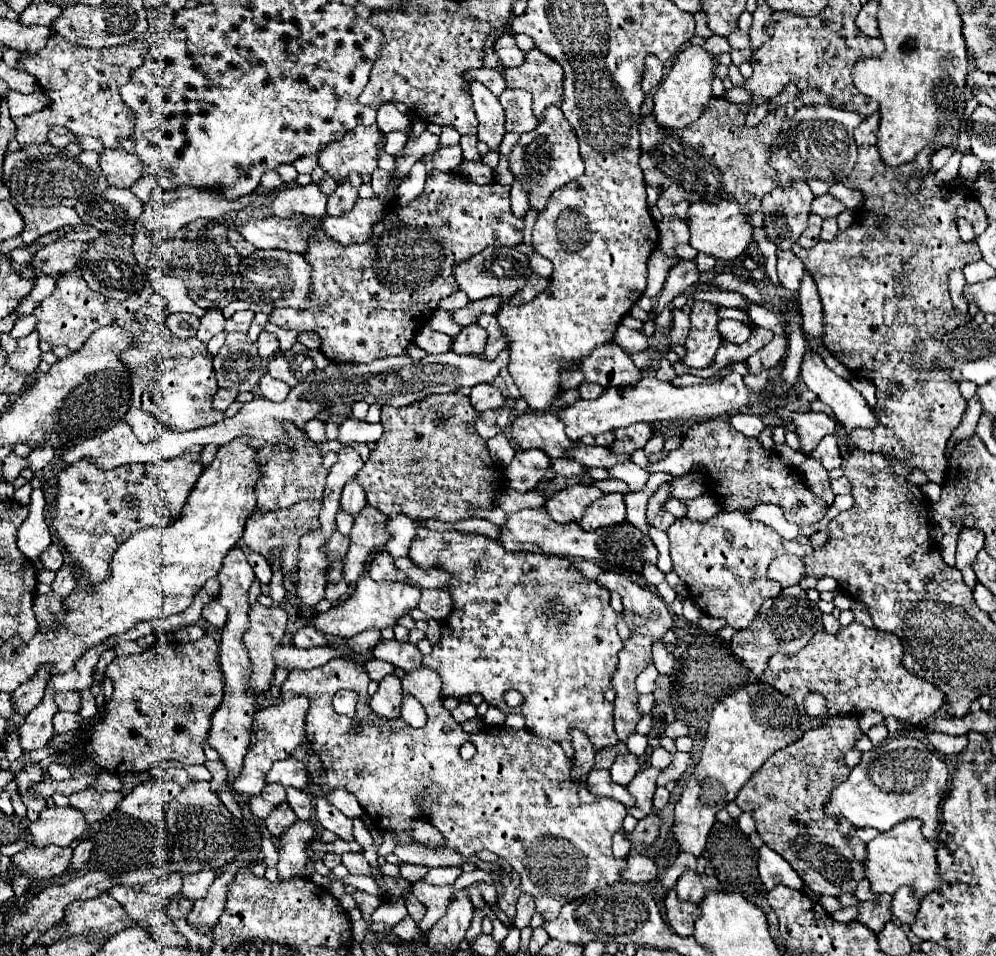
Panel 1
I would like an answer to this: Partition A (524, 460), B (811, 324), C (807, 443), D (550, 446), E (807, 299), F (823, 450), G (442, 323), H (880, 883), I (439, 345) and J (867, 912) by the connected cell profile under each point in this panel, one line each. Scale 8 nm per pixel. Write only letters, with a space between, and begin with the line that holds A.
A
B E
C
D
F
G
H
I
J

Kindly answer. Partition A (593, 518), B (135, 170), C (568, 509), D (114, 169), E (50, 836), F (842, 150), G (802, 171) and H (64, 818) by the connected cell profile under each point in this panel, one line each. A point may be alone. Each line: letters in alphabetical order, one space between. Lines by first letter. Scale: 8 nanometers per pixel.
A
B D
C
E H
F G

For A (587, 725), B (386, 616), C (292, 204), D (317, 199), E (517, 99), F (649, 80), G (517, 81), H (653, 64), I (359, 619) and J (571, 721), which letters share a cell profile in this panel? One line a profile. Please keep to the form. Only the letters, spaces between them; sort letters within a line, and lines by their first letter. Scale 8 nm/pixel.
A J
B I
C D
E
F H
G

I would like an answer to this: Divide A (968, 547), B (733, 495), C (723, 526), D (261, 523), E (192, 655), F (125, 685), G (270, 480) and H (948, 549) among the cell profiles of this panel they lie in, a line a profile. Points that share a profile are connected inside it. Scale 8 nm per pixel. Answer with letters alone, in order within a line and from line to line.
A
B
C
D
E F
G
H

